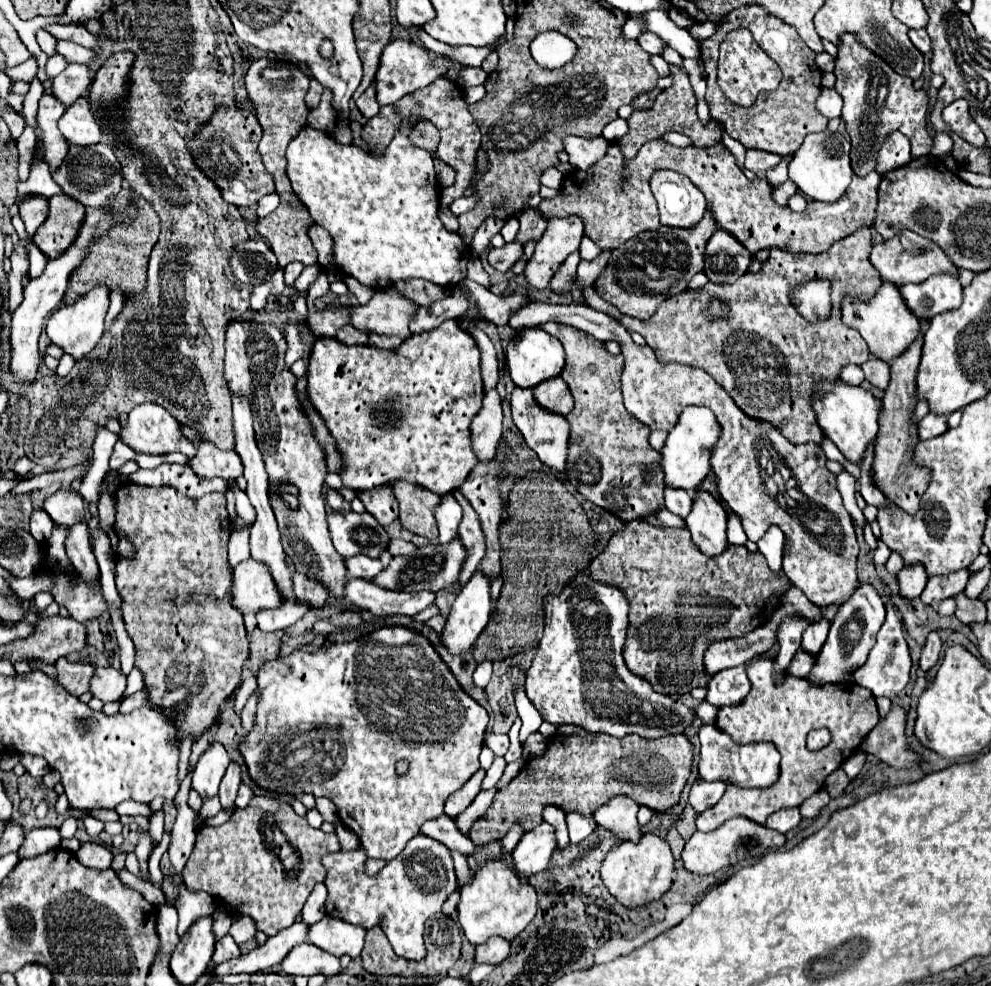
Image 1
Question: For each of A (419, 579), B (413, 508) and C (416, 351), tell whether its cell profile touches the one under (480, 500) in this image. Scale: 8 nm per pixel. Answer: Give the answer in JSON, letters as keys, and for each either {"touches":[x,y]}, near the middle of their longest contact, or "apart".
{"A":"apart","B":"apart","C":{"touches":[467,474]}}

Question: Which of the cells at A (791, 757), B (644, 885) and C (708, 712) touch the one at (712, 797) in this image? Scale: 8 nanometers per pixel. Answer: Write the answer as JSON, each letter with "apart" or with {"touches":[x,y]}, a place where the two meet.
{"A":{"touches":[715,803]},"B":"apart","C":"apart"}

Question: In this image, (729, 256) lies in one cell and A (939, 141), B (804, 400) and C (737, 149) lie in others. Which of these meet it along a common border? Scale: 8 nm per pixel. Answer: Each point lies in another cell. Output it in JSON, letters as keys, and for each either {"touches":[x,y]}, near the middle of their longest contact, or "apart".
{"A":"apart","B":{"touches":[719,283]},"C":"apart"}

